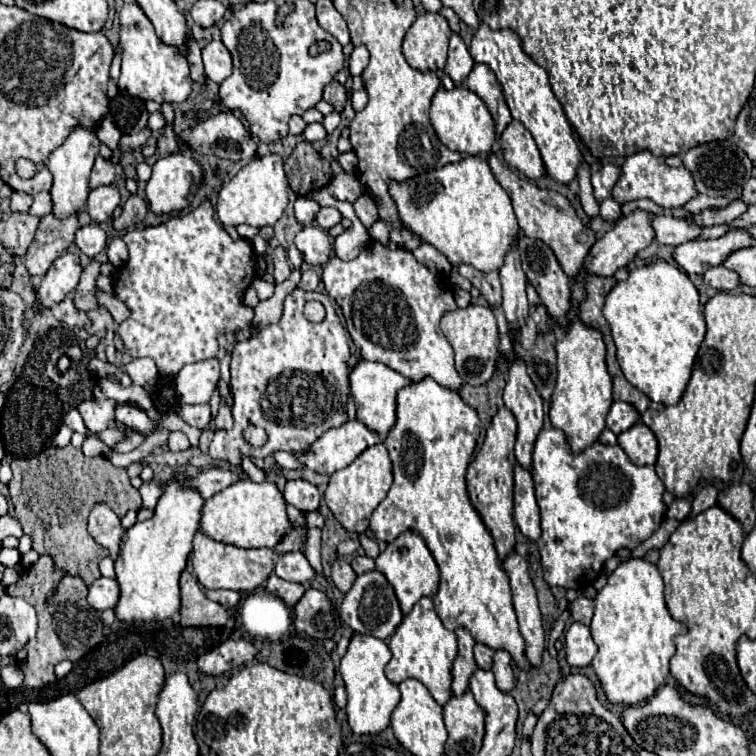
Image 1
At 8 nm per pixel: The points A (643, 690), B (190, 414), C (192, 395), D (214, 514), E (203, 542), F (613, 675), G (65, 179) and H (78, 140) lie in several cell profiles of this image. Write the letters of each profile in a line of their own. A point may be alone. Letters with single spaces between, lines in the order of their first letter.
A F
B
C
D
E
G H

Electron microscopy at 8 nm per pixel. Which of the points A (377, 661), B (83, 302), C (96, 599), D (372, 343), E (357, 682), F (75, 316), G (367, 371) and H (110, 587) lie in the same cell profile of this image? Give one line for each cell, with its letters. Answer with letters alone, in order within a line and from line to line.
A E
B
C H
D
F
G

